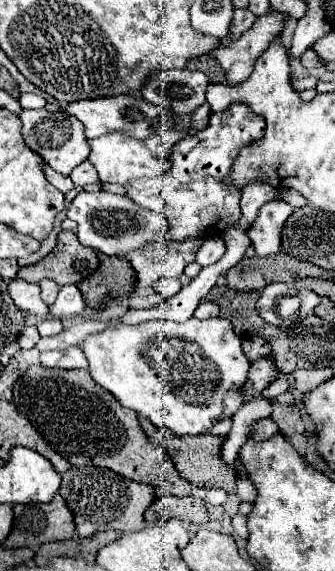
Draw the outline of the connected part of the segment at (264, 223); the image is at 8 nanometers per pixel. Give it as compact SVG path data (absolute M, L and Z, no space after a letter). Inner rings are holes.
M268 201L260 207L256 221L248 229L252 245L260 257L280 251L280 231L290 215L292 207L286 201Z

